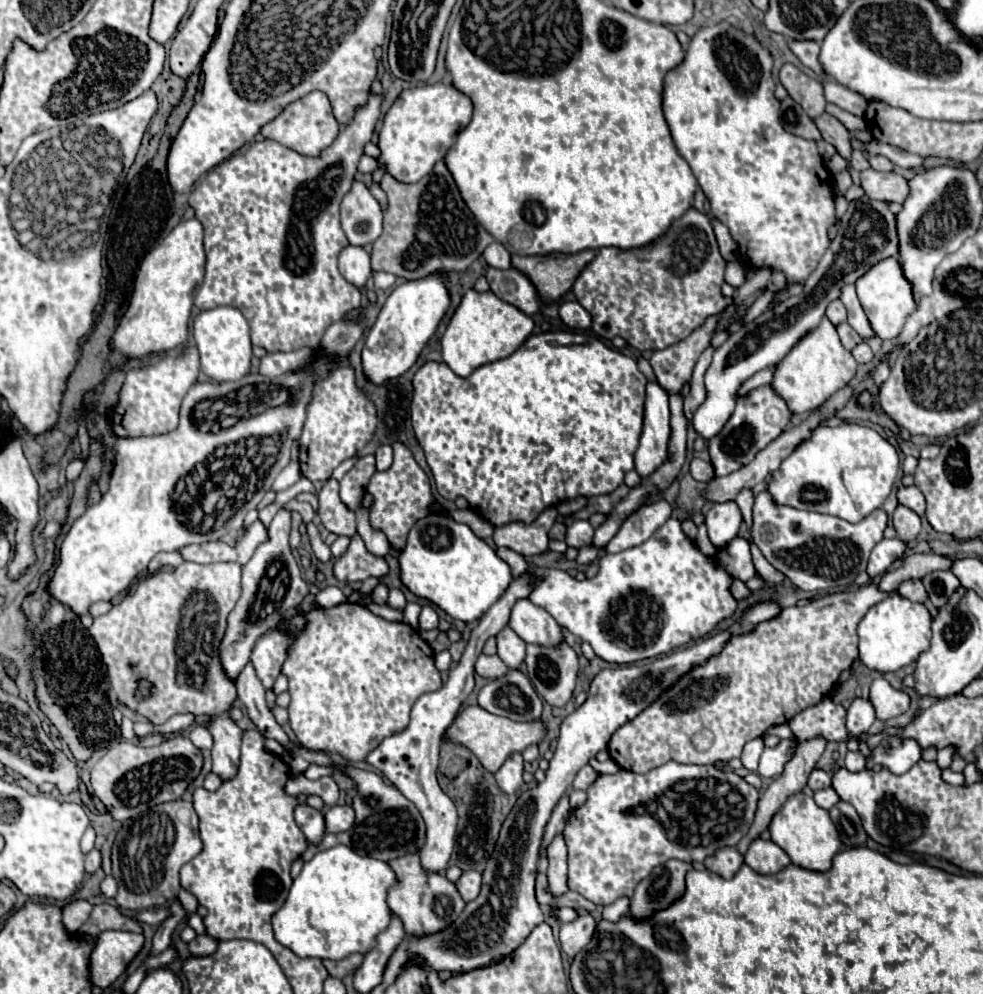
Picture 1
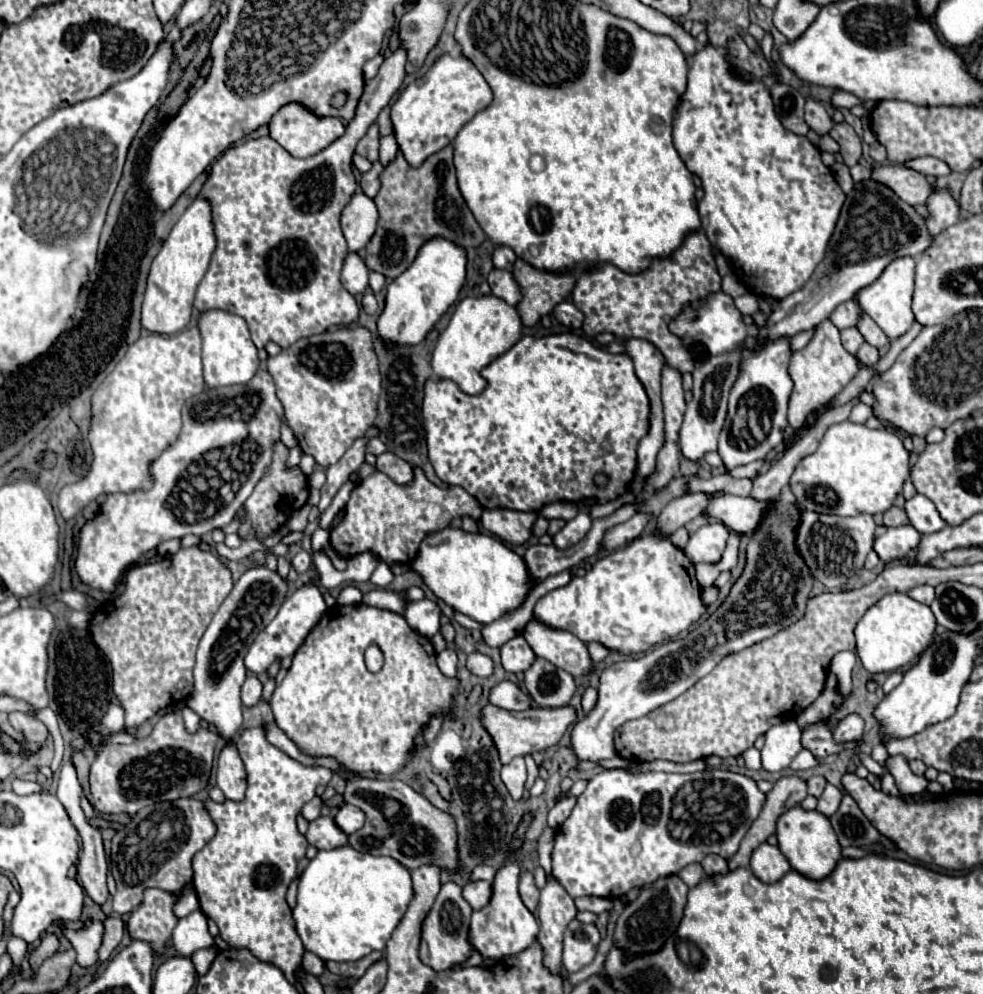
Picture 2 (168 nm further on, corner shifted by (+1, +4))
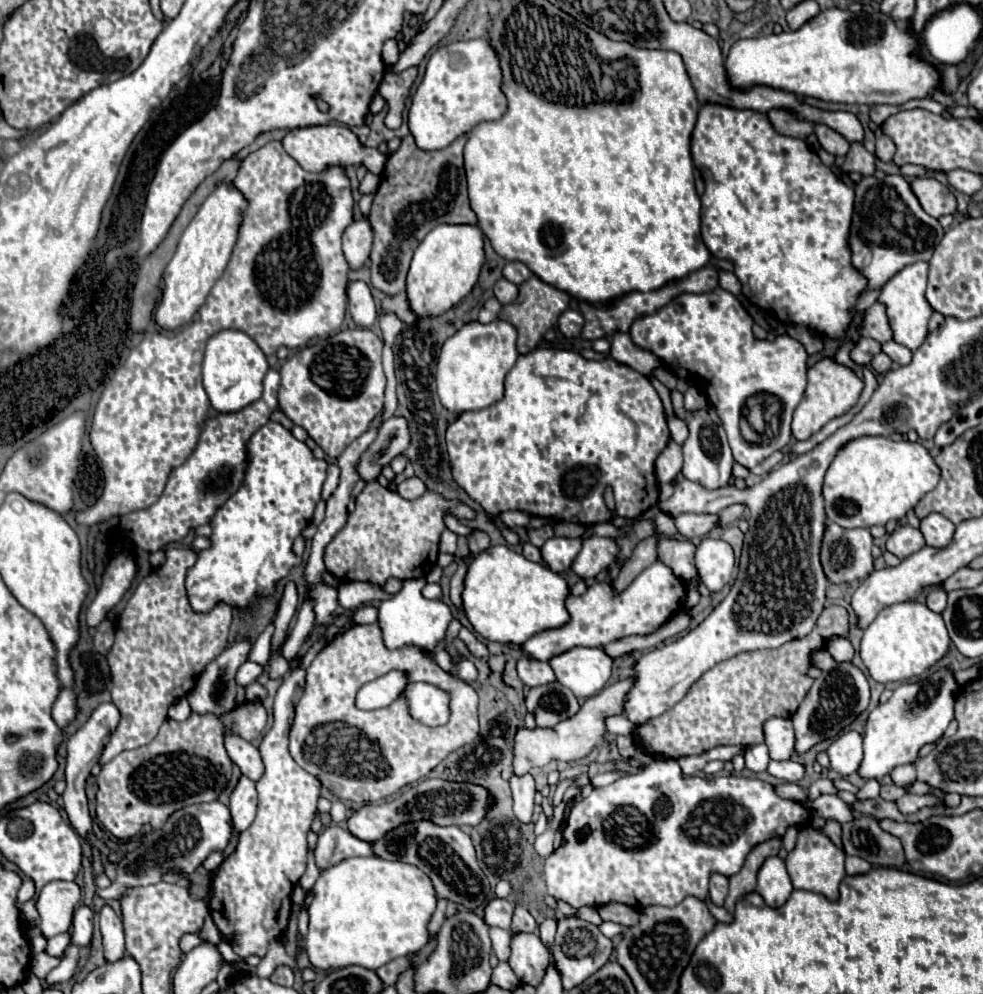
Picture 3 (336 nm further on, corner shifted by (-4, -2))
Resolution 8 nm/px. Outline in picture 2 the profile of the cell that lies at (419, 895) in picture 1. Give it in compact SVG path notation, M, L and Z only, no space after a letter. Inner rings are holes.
M447 882L441 886L441 892L429 912L429 916L423 922L423 934L421 934L421 952L419 958L429 968L441 972L449 970L455 964L463 964L469 960L473 946L469 942L469 918L473 914L473 908L469 902L465 902L461 888L455 882Z

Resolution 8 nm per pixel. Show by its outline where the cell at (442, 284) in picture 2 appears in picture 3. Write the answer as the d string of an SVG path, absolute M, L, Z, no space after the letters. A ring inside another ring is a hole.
M440 224L438 228L430 230L416 248L410 264L406 280L410 310L418 318L442 316L452 306L456 306L464 296L470 294L470 290L478 280L482 264L484 264L484 242L480 228L464 224Z

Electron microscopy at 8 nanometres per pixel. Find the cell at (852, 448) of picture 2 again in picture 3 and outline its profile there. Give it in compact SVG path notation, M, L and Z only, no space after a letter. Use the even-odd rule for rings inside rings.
M860 436L846 442L834 456L822 484L824 508L830 522L842 528L870 528L888 520L902 520L940 478L928 450L918 442L894 442L886 436Z

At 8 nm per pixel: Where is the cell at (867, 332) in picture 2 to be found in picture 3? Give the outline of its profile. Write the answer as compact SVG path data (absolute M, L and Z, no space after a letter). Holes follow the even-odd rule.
M888 340L888 342L884 342L882 344L882 352L884 354L888 354L896 364L908 364L910 362L910 358L912 358L912 352L908 350L908 348L904 348L904 346L900 346L900 344L896 344L894 340Z

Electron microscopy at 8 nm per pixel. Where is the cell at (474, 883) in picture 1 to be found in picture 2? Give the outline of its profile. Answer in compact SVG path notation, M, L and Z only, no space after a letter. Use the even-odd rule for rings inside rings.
M471 882L463 888L465 900L473 906L473 910L481 910L481 906L489 904L489 898L493 896L493 886L489 882Z

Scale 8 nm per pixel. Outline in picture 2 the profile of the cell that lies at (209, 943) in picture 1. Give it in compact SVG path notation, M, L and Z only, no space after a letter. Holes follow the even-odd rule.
M203 948L203 950L197 950L197 952L191 956L191 960L193 960L199 976L201 976L201 974L207 974L209 966L211 966L213 960L215 960L215 954L217 954L217 952L215 952L213 948Z

